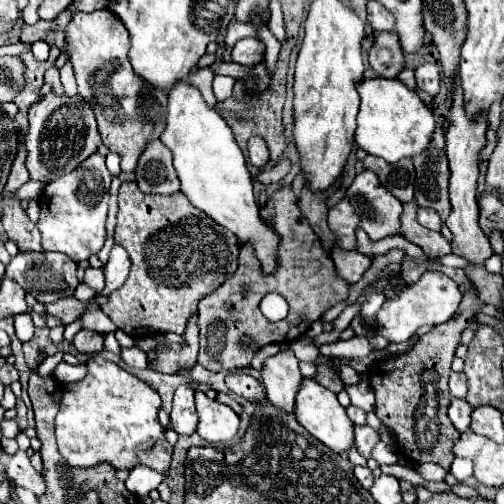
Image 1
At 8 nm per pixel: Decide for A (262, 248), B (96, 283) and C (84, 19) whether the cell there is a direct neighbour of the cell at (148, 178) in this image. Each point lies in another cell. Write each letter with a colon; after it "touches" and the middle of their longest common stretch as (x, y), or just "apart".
A: touches (171, 162)
B: apart
C: touches (142, 151)

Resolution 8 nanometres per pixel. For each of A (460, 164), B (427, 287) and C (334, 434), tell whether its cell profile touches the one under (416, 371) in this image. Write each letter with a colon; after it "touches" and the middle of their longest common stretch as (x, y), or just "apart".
A: touches (477, 293)
B: touches (453, 313)
C: apart

